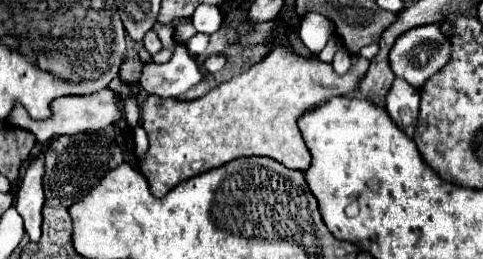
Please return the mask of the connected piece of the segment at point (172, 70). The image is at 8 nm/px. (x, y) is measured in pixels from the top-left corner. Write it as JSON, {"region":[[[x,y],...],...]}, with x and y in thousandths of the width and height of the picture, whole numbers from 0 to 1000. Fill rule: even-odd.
{"region":[[[369,174],[369,189],[360,189],[360,220],[348,243],[298,251],[290,328],[311,367],[348,382],[348,375],[377,367],[381,351],[402,336],[414,305],[418,282],[402,243],[402,228],[389,212],[389,189],[381,174]]]}

